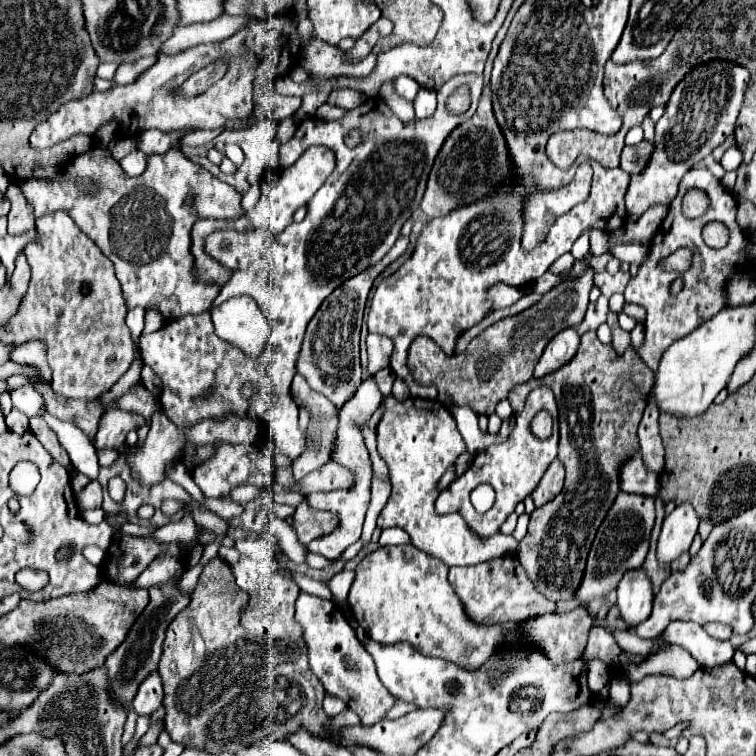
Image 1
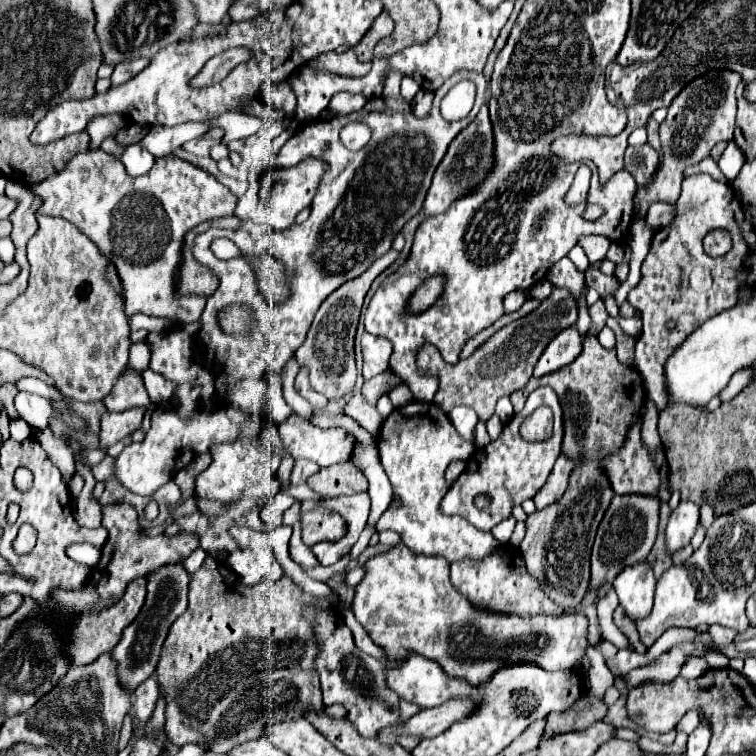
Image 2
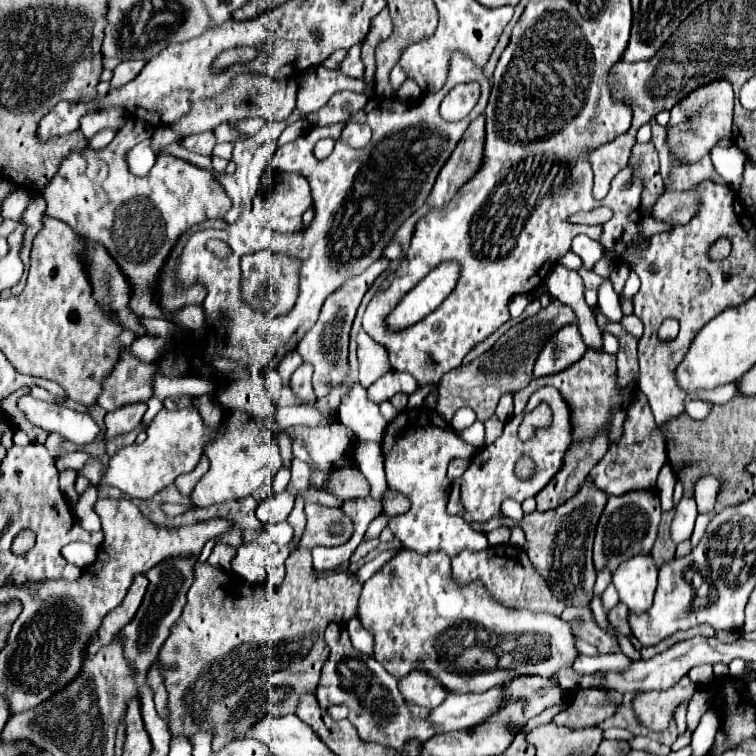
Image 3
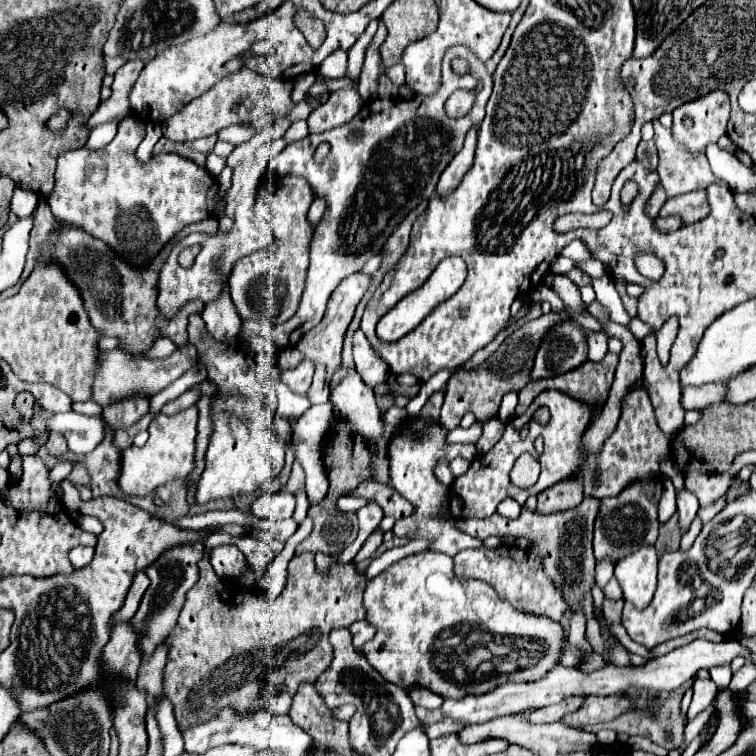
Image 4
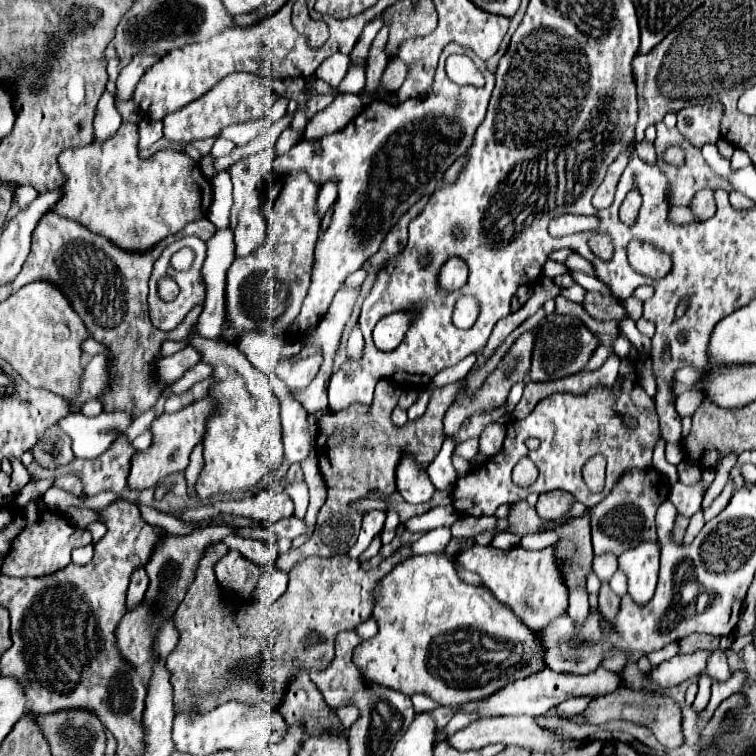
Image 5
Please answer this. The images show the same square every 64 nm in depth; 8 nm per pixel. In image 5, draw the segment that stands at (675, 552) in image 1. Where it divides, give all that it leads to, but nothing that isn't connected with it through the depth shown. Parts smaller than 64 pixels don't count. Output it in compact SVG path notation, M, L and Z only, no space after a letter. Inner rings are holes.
M702 468L702 480L694 486L684 486L684 484L674 484L672 486L672 494L670 494L670 502L676 506L678 514L682 516L694 516L700 510L702 504L702 496L706 492L706 488L710 488L712 480L714 480L716 470L714 468Z

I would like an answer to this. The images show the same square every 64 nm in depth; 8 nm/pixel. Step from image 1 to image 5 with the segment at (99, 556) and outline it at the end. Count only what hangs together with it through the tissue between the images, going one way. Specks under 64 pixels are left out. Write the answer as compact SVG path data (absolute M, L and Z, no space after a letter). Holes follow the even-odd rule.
M88 544L84 548L76 548L76 550L73 550L72 562L74 564L88 564L92 560L92 556L94 556L94 546Z

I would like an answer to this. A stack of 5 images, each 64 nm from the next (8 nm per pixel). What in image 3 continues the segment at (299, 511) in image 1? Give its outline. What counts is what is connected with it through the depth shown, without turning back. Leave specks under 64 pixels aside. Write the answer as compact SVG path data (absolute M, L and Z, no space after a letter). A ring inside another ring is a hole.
M306 503L304 511L308 524L300 538L300 548L312 550L314 546L342 546L352 538L354 524L350 518L340 518L340 510Z

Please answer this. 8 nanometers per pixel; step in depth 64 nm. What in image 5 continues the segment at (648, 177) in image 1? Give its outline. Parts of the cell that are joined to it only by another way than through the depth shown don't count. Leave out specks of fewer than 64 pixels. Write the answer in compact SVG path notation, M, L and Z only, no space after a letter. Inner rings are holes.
M690 106L678 112L680 134L696 148L706 142L718 142L720 138L720 114L722 106Z

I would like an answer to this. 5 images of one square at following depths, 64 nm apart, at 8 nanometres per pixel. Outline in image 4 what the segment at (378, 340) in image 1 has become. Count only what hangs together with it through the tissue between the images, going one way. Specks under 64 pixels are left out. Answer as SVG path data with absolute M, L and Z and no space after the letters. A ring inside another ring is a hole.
M362 330L354 332L352 356L354 356L354 364L356 364L358 372L370 386L384 382L386 376L390 374L388 366L384 366L384 362L380 362L380 358L376 358L376 352L368 346L368 340L364 338Z

